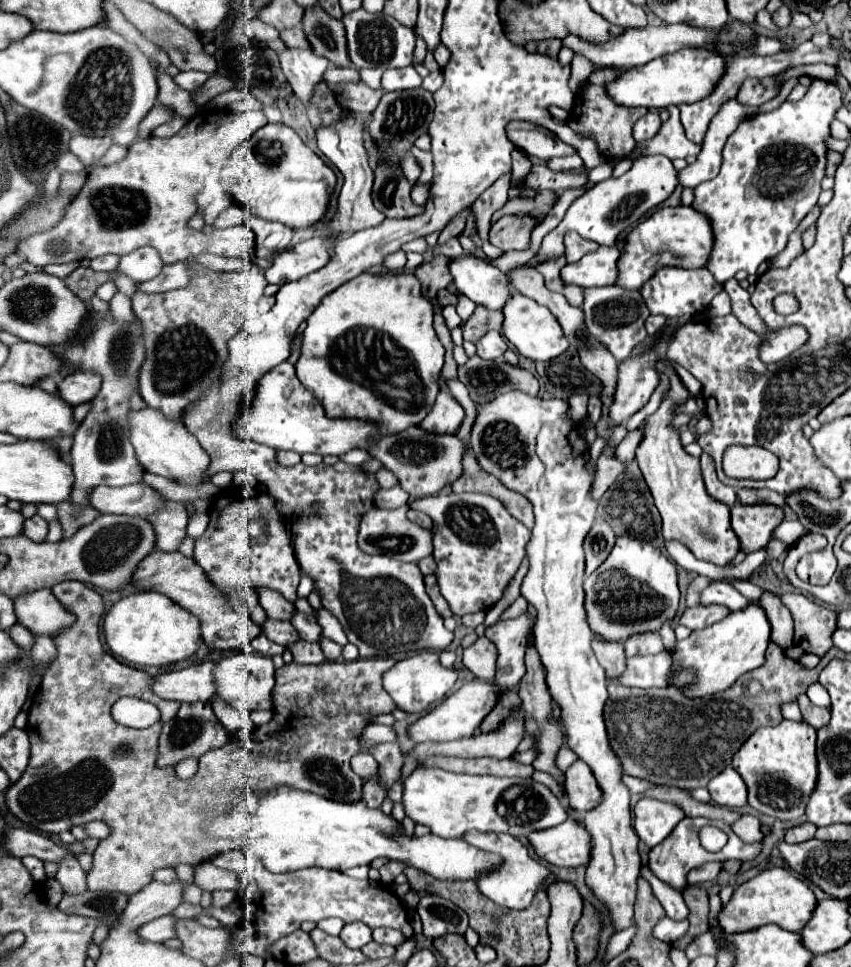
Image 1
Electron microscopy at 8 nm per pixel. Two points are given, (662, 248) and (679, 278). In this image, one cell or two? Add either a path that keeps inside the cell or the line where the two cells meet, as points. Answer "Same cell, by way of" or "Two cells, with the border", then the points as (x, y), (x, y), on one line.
Two cells, with the border (640, 291), (641, 287), (663, 267), (680, 267), (683, 269), (706, 267)

